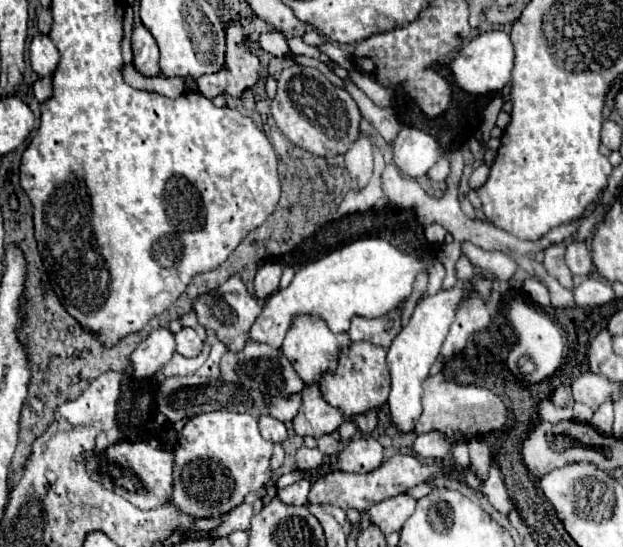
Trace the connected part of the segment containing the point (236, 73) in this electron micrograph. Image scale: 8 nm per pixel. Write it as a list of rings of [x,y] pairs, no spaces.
[[[230,23],[226,27],[226,69],[222,73],[200,75],[196,85],[198,91],[214,99],[220,93],[230,93],[234,97],[242,95],[246,87],[256,85],[260,77],[260,61],[246,45],[246,35],[242,25]]]

